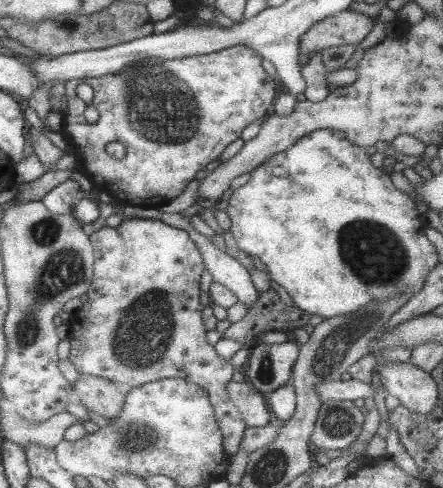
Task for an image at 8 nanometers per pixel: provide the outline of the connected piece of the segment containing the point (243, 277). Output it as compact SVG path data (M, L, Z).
M191 221L186 229L203 250L207 269L213 274L214 281L223 283L235 291L239 296L239 301L250 309L257 300L259 290L251 282L249 270L240 260L238 261L236 257L232 257L222 247L216 245L214 240L206 238L206 235L198 231Z

